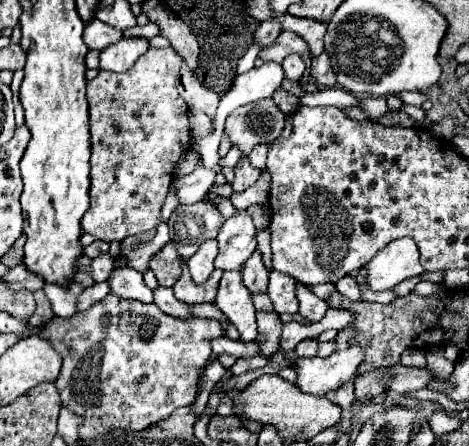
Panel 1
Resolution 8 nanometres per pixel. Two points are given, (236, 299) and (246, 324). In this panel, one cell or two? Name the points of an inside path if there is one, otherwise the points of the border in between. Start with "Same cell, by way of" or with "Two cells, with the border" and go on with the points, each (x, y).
Same cell, by way of (240, 310)

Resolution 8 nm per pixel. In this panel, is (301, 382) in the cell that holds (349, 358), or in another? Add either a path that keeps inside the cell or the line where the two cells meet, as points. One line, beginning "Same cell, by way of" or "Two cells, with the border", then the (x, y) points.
Same cell, by way of (319, 378)

